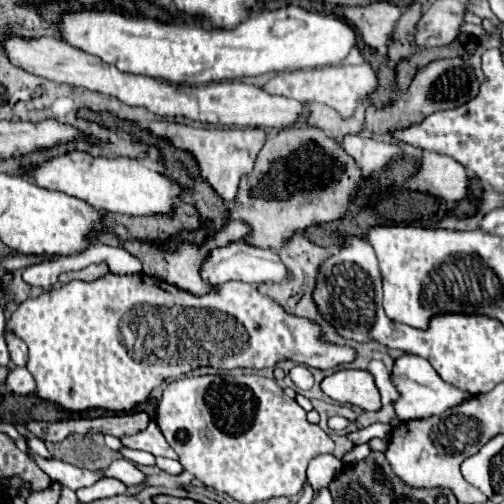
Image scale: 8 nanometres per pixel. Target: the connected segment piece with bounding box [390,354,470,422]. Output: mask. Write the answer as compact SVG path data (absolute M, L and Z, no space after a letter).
M402 354L400 358L396 358L390 380L392 380L392 384L396 386L396 390L400 394L398 400L394 402L394 408L396 408L398 420L402 420L402 422L442 414L444 410L448 410L452 406L458 406L462 400L470 398L468 392L462 392L460 388L454 388L452 384L442 382L438 378L438 374L434 372L434 368L430 366L430 362L424 360L422 356L416 356L416 354Z

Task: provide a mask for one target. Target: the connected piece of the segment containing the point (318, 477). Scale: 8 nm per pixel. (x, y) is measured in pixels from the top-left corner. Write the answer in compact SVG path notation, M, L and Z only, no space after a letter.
M324 454L324 456L316 456L310 464L308 464L308 482L314 488L314 492L326 488L334 476L342 470L342 462L332 456L332 454Z

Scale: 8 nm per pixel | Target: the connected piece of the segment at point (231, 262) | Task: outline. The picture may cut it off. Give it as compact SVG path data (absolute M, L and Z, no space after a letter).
M230 242L228 246L222 248L214 248L200 264L200 278L204 282L208 282L210 286L218 286L222 282L230 282L230 280L240 280L240 282L248 282L248 284L260 284L260 282L278 282L286 278L286 268L280 262L280 258L272 252L272 250L264 250L264 248L254 248L246 242Z

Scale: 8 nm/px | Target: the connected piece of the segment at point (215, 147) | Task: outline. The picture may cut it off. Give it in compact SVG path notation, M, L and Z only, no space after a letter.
M166 120L152 122L146 130L158 138L166 138L174 148L190 152L194 156L194 160L198 162L202 178L220 194L220 198L226 204L232 204L240 178L246 176L248 172L252 172L252 164L256 160L256 154L262 150L264 136L266 136L266 132L262 128L246 128L246 130L214 128L214 130L206 130L206 128L194 128L188 124L174 124L174 122L166 122Z

